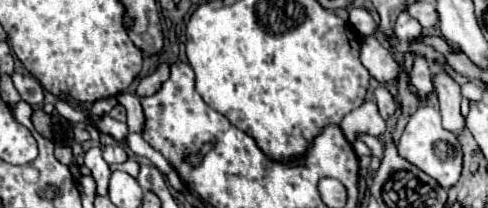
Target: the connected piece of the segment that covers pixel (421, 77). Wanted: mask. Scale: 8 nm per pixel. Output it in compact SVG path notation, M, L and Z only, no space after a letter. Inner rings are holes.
M417 55L412 69L411 83L418 90L420 97L424 97L433 90L429 61L423 55Z

